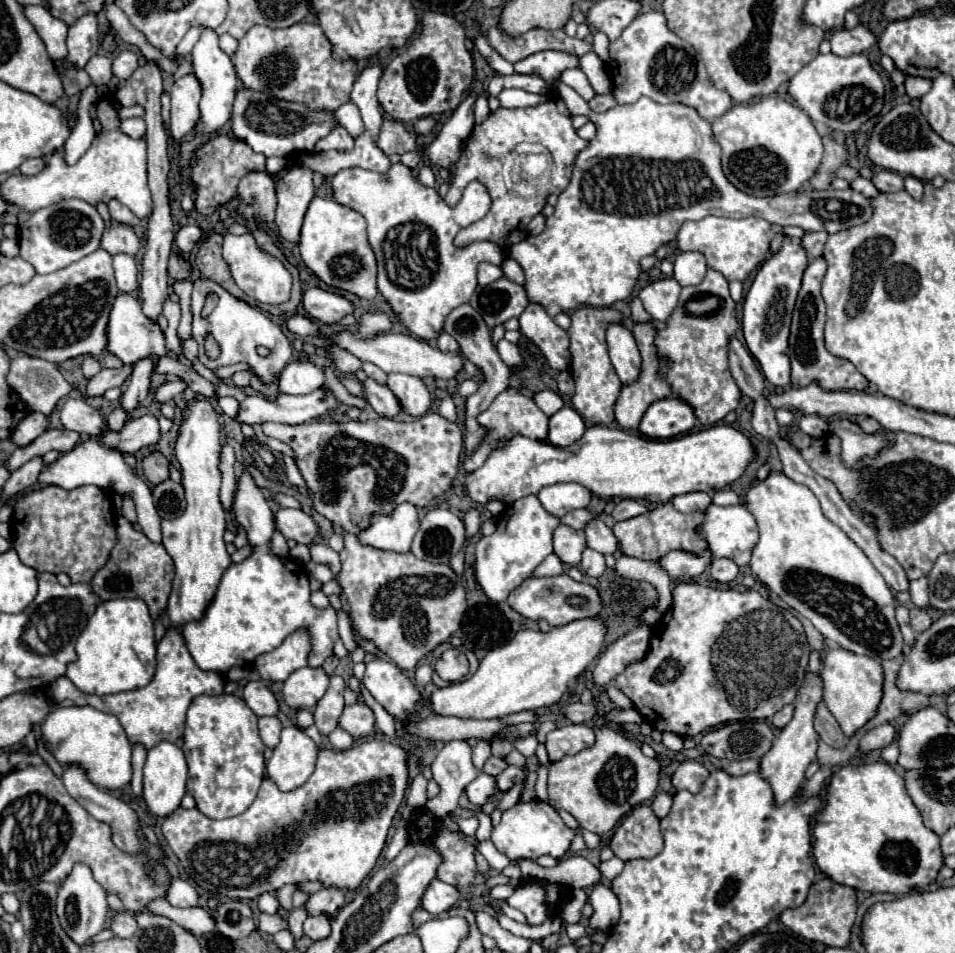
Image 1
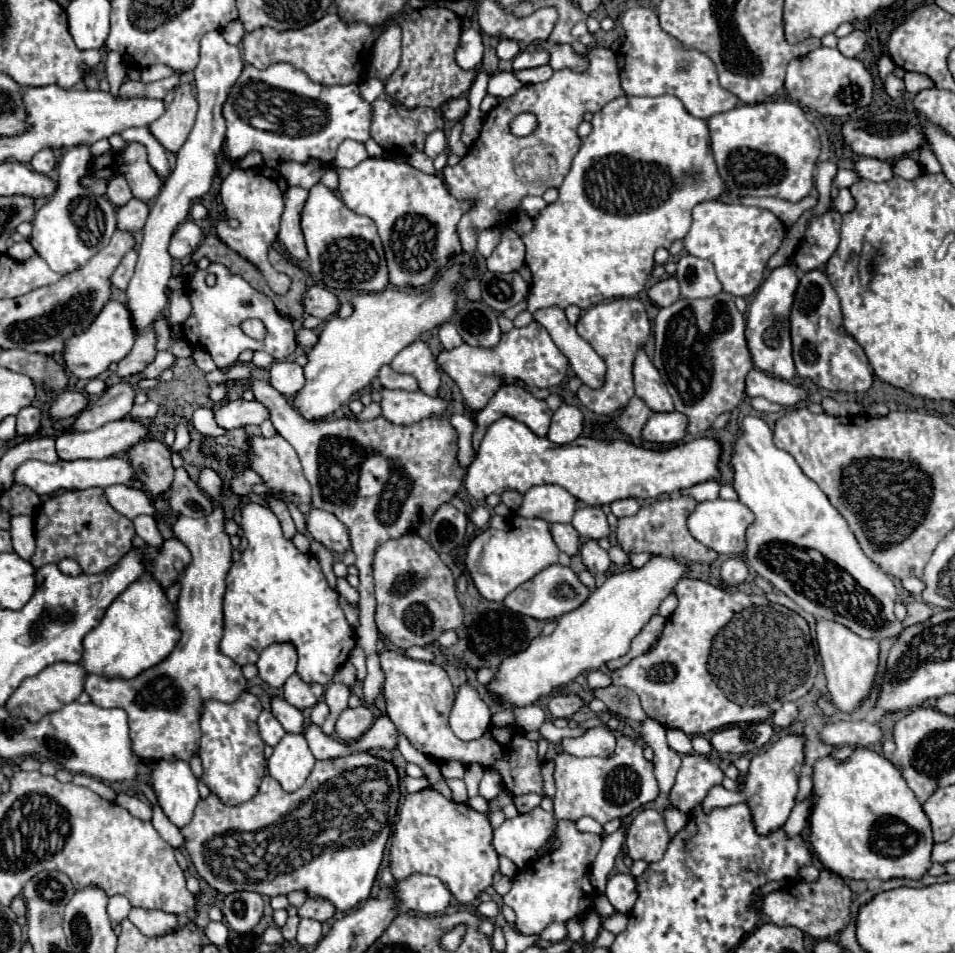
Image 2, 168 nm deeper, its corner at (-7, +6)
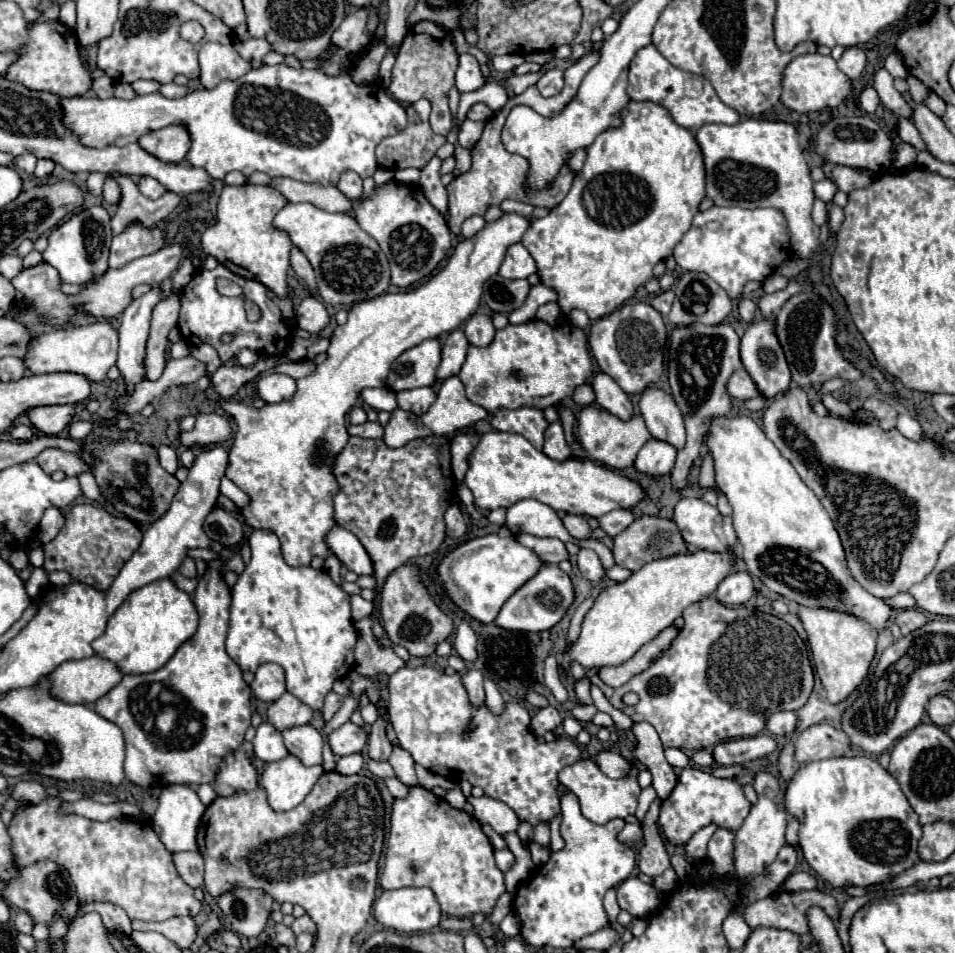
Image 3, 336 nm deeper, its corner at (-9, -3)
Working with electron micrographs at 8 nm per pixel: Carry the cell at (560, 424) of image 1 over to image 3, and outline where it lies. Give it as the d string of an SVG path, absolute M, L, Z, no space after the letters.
M560 420L552 422L546 430L546 442L544 442L544 454L554 460L566 460L570 458L570 446L564 436L564 426Z

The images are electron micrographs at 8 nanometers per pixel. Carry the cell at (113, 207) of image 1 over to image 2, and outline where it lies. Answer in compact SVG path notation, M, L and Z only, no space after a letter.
M120 175L120 177L112 177L110 181L108 181L108 191L106 191L106 195L108 195L108 199L116 205L116 207L122 207L122 205L126 205L130 199L132 199L132 191L130 191L130 187L128 187L128 183L126 183L126 179Z

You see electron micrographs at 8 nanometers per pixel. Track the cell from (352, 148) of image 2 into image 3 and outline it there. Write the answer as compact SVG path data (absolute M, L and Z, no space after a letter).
M346 170L340 180L338 180L338 188L342 190L342 194L346 194L348 198L358 198L362 194L362 178L352 172L352 170Z

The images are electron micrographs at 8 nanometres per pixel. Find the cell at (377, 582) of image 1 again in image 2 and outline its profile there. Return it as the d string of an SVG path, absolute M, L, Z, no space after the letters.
M416 533L406 535L400 539L390 539L384 543L374 557L374 583L376 583L376 623L380 633L398 649L406 649L410 645L430 645L434 643L444 631L456 629L462 625L462 605L456 595L456 585L452 571L442 563L438 553Z

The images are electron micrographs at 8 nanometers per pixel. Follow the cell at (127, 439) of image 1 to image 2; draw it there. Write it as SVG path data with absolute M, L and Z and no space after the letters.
M126 417L106 423L94 431L72 431L56 437L56 453L62 461L106 459L124 453L146 435L146 427Z

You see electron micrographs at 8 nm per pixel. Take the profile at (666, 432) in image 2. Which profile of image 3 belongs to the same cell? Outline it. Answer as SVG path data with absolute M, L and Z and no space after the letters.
M650 438L642 446L642 450L638 452L634 466L644 474L662 476L662 474L668 474L672 470L674 460L676 460L676 448L672 444Z

